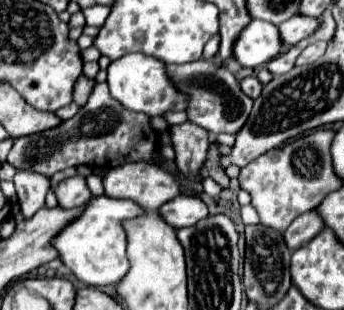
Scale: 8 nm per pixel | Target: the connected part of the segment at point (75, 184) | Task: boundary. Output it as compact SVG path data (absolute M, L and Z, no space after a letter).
M73 175L63 179L57 189L55 195L59 199L61 207L77 207L77 205L85 205L91 199L91 191L87 187L87 181L83 175Z

